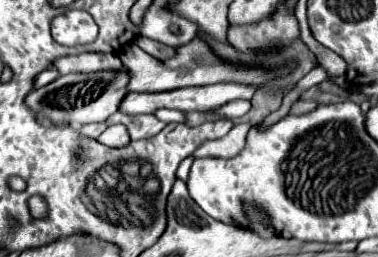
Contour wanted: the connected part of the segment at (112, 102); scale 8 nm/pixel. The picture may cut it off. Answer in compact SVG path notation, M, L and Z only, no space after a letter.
M100 70L100 72L72 72L66 76L58 76L52 84L38 88L28 94L26 104L40 116L52 124L70 124L80 128L88 122L104 122L108 116L120 110L120 98L128 94L130 72L122 70Z

